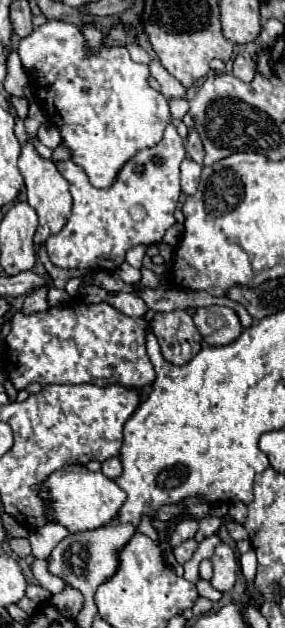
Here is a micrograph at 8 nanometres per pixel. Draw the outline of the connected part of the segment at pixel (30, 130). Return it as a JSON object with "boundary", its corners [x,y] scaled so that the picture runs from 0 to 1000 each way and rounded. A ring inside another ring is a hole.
{"boundary":[[[112,164],[112,167],[105,167],[105,180],[98,180],[98,186],[84,189],[91,212],[98,212],[98,225],[91,225],[91,231],[77,231],[77,244],[70,244],[70,250],[63,250],[63,269],[70,269],[70,275],[77,275],[77,282],[84,282],[84,291],[91,291],[98,323],[126,333],[133,349],[140,349],[133,368],[126,368],[126,377],[119,377],[119,387],[126,387],[126,390],[154,387],[175,374],[196,374],[196,371],[232,358],[232,352],[239,352],[239,346],[246,346],[246,330],[253,330],[253,311],[246,311],[246,304],[239,304],[239,298],[246,298],[239,288],[211,279],[211,272],[196,269],[196,263],[189,263],[182,256],[168,256],[168,253],[147,253],[147,250],[133,247],[133,240],[119,237],[119,231],[112,231],[112,221],[126,218],[126,205],[133,205],[154,193],[161,193],[154,177],[147,177],[126,164]]]}

